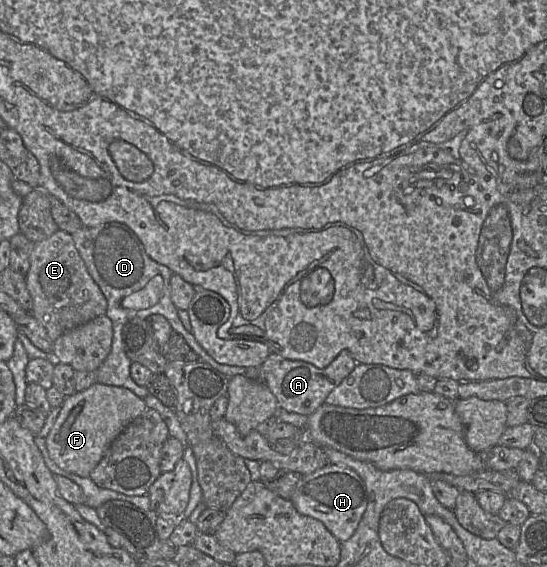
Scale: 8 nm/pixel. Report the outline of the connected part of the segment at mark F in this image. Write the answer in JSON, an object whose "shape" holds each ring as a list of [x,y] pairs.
{"shape":[[[97,382],[84,391],[65,397],[46,437],[50,458],[65,471],[89,477],[115,438],[147,408],[145,401],[131,390]]]}

